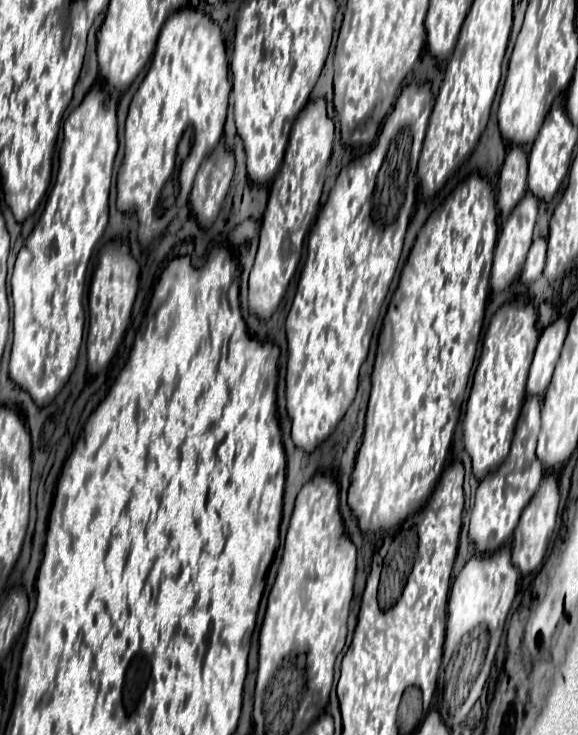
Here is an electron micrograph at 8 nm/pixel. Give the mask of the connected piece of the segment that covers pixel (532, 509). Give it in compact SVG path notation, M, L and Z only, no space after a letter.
M546 475L542 479L536 495L528 503L528 507L524 509L524 513L520 517L520 523L516 527L516 533L514 533L514 541L512 541L512 563L520 569L522 575L528 575L542 565L542 561L546 557L546 551L548 551L548 545L550 545L550 539L554 535L554 529L556 529L558 503L560 503L558 479L556 479L556 475Z

